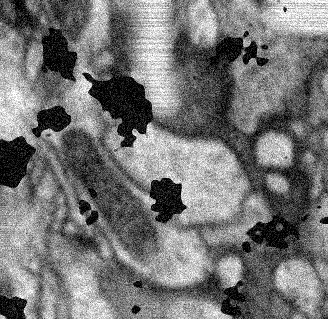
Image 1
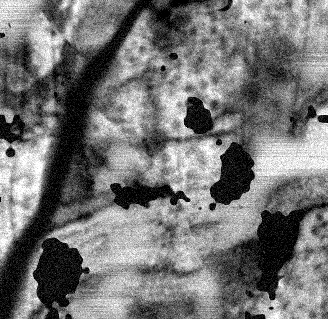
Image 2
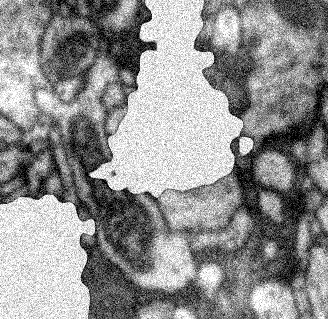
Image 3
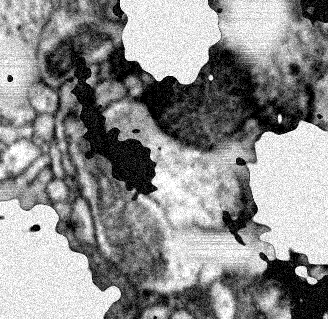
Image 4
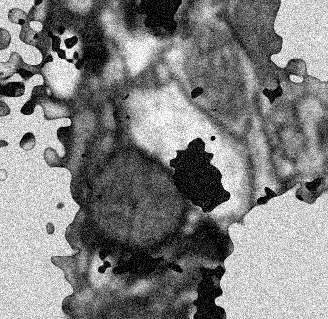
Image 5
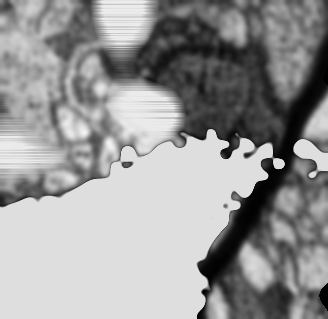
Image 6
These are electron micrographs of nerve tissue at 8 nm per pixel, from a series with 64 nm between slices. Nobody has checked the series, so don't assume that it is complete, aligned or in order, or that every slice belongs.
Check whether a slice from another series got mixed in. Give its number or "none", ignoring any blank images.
2

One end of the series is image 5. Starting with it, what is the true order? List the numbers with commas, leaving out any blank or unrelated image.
5, 6, 4, 3, 1

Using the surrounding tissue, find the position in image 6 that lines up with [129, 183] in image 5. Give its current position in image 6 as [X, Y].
[208, 110]

